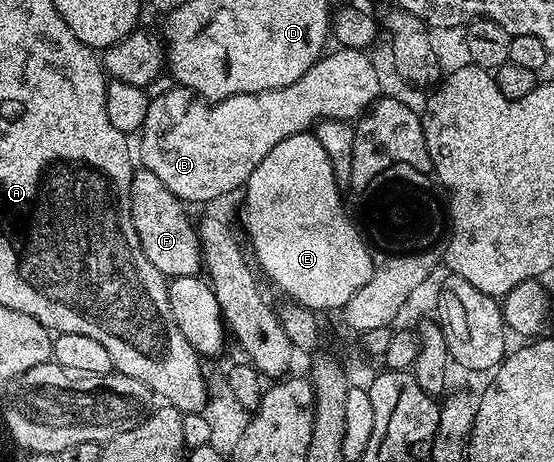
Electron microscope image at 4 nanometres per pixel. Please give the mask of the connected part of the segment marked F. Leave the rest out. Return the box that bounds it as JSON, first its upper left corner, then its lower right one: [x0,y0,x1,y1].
[130,167,202,278]

